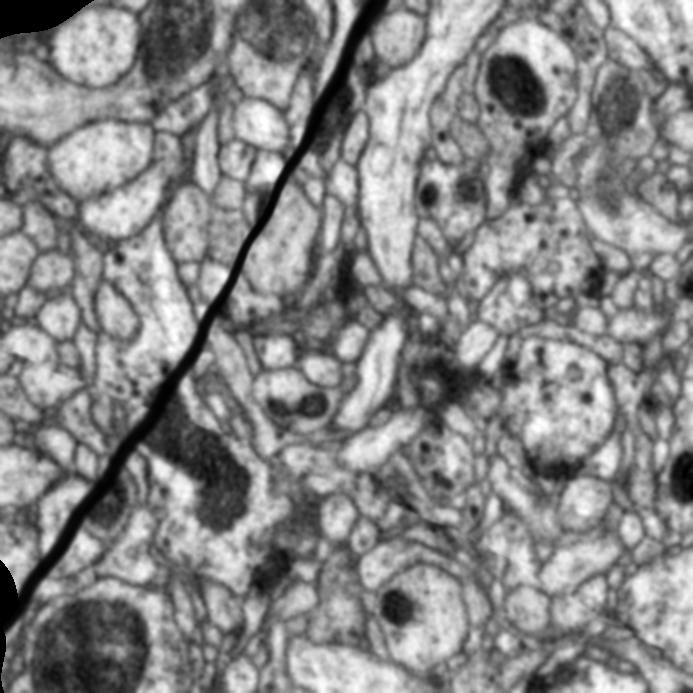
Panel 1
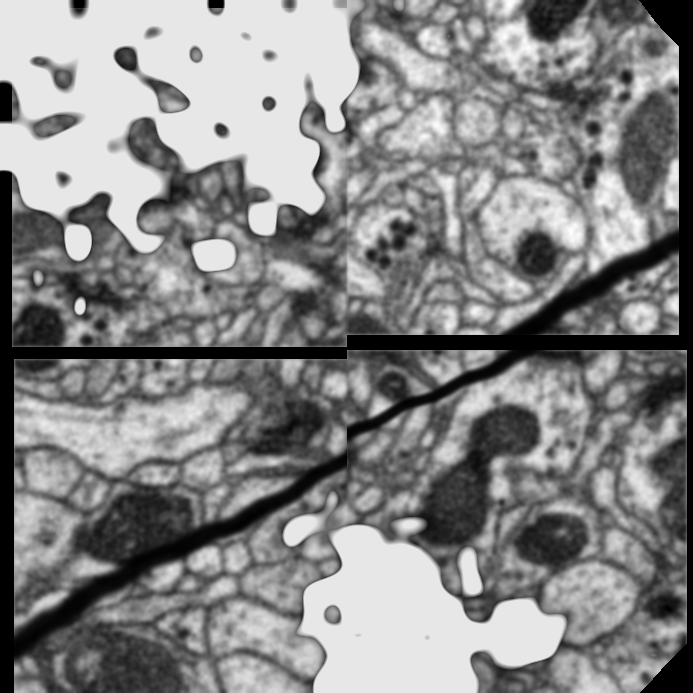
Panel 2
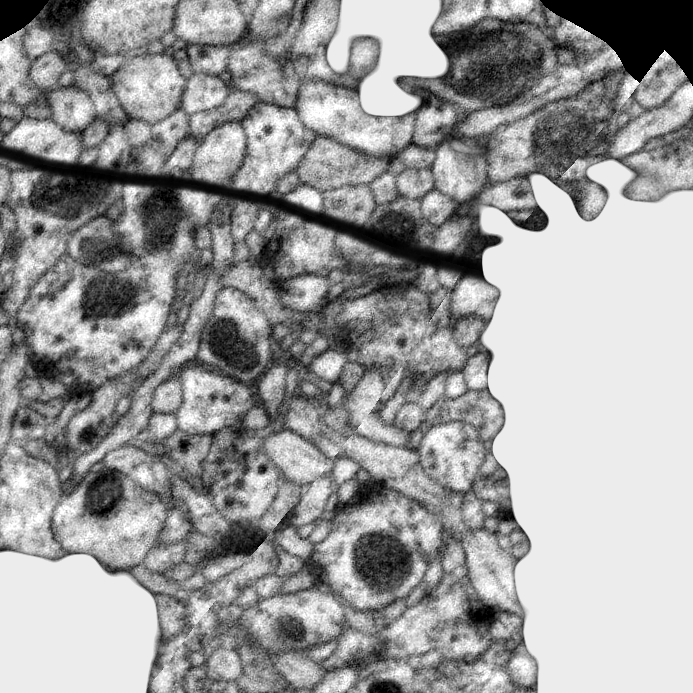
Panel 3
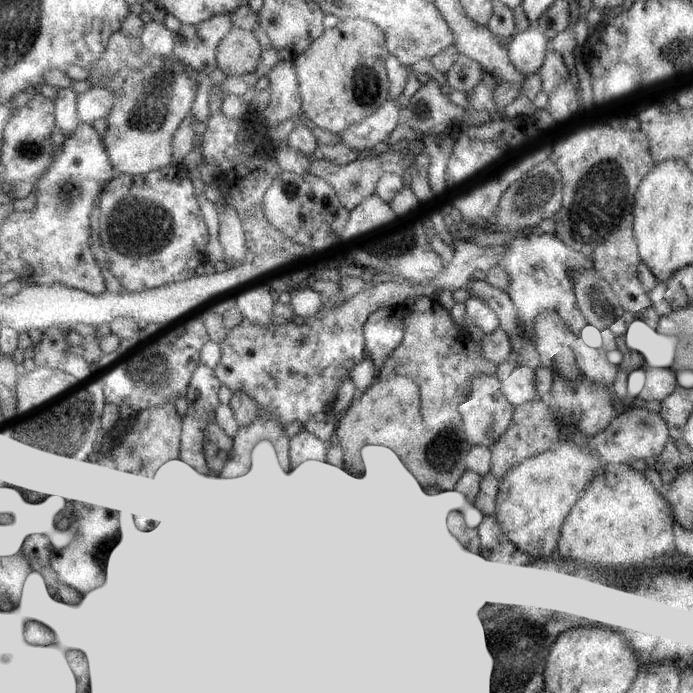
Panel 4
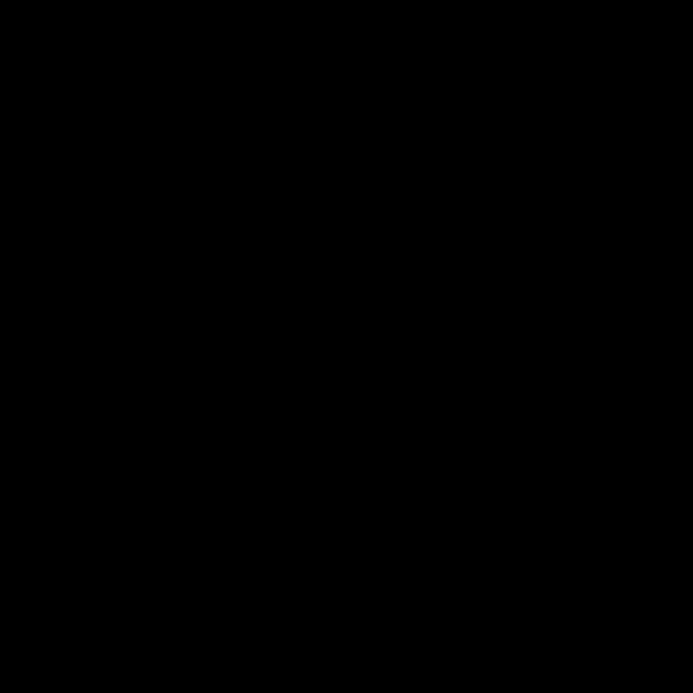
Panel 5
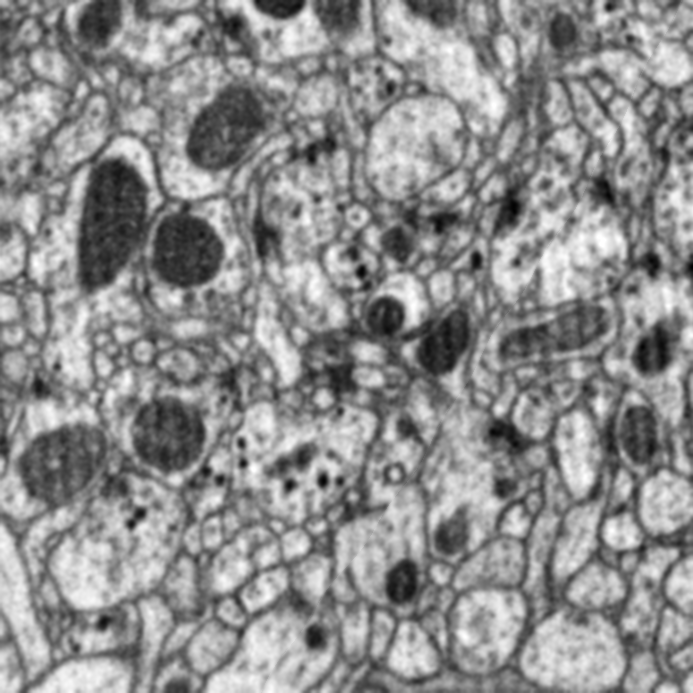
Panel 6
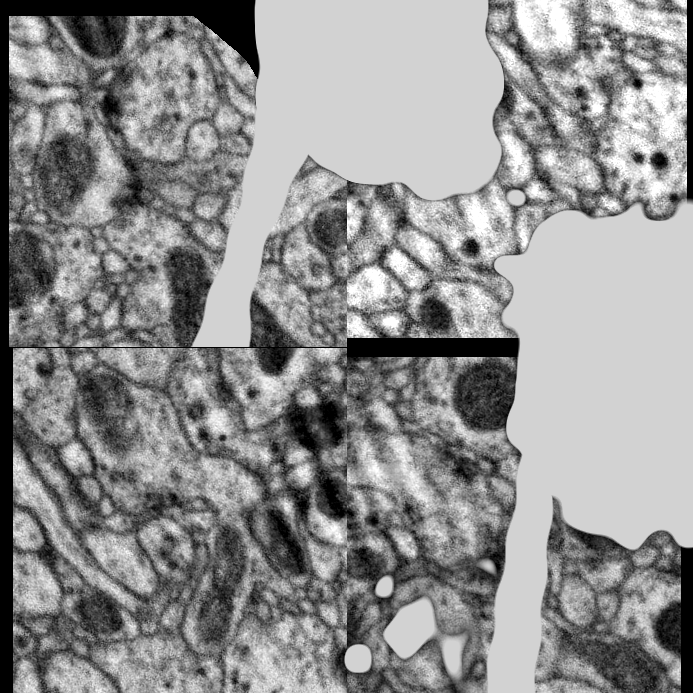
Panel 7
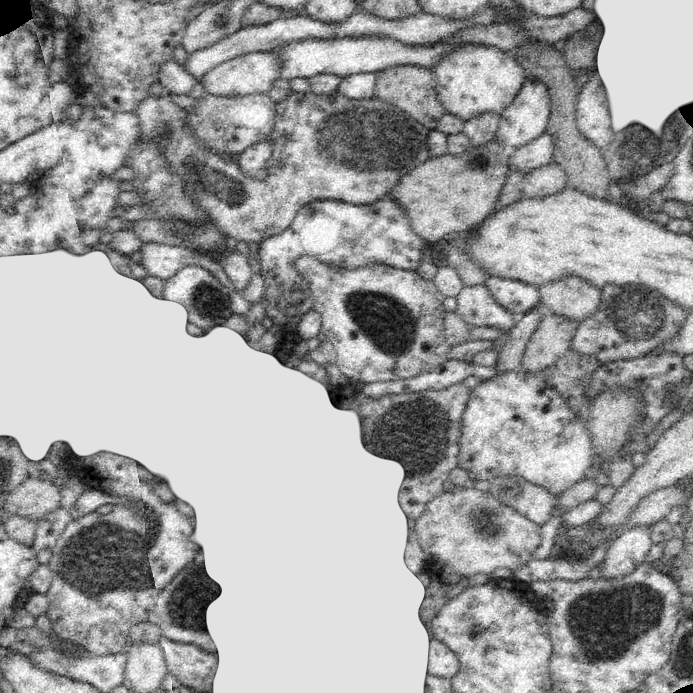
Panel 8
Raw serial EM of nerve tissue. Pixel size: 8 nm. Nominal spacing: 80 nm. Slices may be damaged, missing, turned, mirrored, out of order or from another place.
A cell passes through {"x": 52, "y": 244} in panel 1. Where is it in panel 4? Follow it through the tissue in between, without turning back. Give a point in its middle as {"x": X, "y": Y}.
{"x": 686, "y": 497}

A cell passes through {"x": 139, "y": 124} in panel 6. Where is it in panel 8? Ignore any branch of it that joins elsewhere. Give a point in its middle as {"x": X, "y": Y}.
{"x": 146, "y": 667}

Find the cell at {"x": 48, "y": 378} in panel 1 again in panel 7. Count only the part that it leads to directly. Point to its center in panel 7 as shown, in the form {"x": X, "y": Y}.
{"x": 29, "y": 585}

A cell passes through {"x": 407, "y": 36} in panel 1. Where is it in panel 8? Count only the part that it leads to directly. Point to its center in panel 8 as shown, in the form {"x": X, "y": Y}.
{"x": 571, "y": 296}

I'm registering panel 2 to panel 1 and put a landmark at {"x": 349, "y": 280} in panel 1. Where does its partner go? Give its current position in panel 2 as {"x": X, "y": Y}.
{"x": 286, "y": 421}

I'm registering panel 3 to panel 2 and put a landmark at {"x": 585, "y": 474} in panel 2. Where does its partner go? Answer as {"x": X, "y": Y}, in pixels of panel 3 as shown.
{"x": 34, "y": 259}

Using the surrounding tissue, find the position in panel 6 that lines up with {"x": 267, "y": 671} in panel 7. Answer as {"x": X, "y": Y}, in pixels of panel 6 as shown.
{"x": 580, "y": 253}

